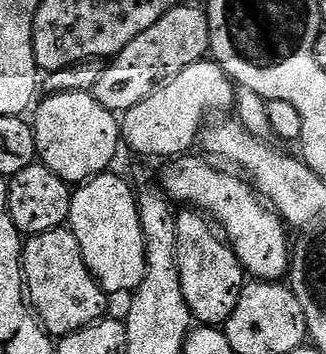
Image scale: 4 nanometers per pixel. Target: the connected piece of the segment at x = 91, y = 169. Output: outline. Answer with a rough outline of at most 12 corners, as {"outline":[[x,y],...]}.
{"outline":[[86,90],[33,110],[37,158],[68,184],[108,173],[120,119]]}

